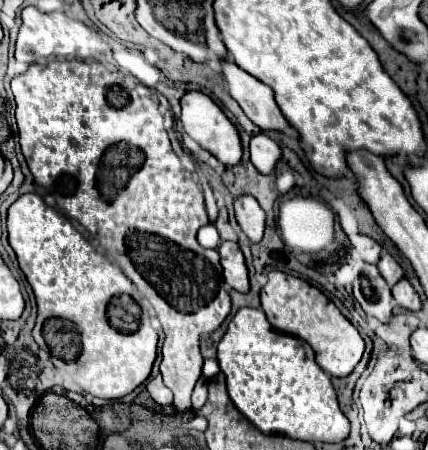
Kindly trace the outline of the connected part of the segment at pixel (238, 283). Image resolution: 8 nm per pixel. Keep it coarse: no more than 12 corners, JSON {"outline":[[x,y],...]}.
{"outline":[[222,241],[216,251],[224,281],[232,289],[250,289],[248,269],[238,243]]}

